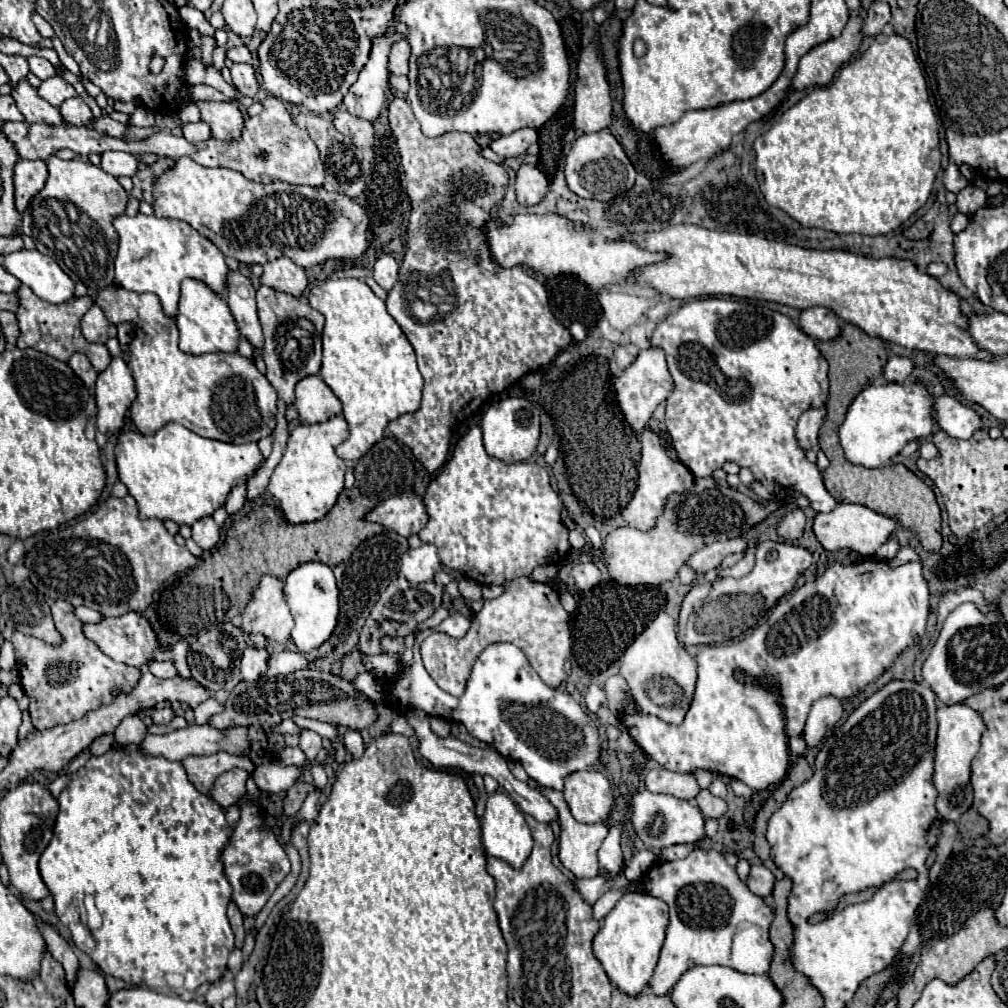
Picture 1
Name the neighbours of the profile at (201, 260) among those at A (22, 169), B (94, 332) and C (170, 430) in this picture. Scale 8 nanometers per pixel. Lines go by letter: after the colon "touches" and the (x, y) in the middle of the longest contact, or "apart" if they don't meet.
A: apart
B: apart
C: apart

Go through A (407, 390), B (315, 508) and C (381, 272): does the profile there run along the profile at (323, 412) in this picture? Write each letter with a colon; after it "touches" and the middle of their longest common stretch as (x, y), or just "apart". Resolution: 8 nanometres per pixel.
A: touches (332, 392)
B: touches (320, 422)
C: apart

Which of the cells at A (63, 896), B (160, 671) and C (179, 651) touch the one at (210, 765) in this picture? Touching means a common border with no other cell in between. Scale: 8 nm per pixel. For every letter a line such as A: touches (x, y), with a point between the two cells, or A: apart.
A: touches (190, 781)
B: apart
C: apart

